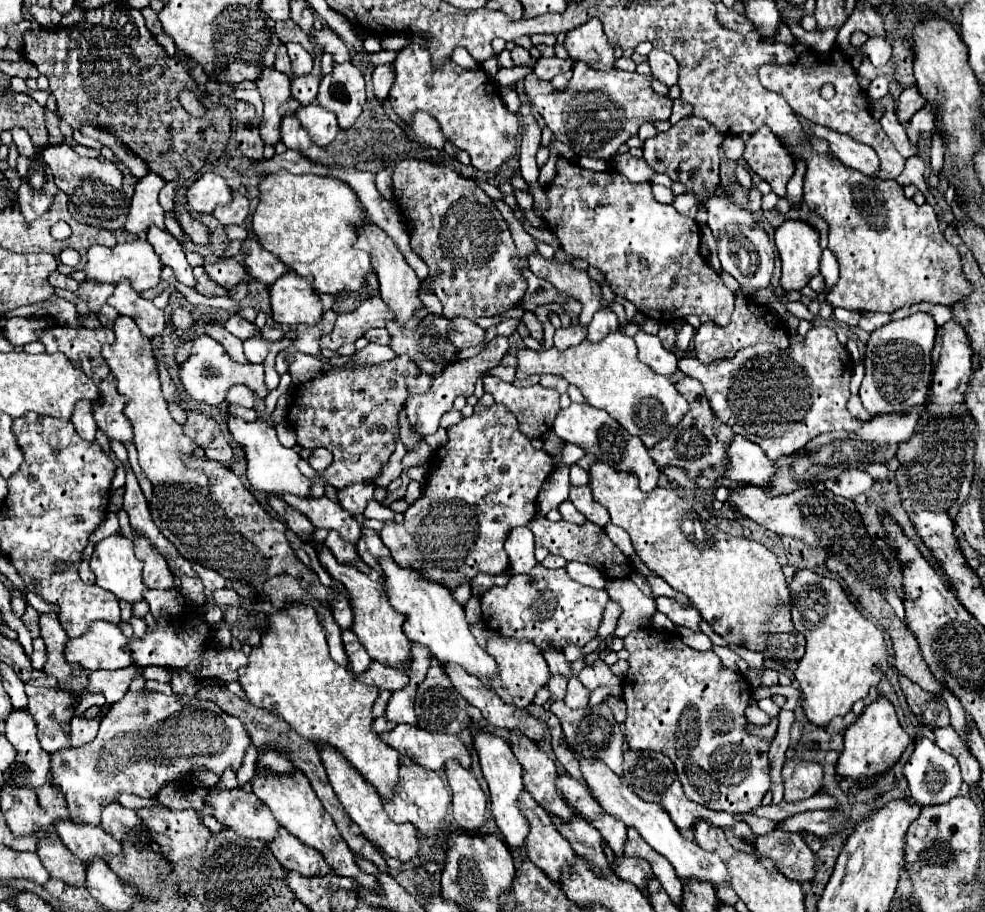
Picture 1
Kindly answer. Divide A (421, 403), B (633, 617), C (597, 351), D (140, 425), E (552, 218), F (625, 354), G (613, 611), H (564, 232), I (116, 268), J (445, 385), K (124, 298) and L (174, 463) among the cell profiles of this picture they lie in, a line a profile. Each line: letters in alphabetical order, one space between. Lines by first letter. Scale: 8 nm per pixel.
A J
B
C F
D L
E H
G
I
K

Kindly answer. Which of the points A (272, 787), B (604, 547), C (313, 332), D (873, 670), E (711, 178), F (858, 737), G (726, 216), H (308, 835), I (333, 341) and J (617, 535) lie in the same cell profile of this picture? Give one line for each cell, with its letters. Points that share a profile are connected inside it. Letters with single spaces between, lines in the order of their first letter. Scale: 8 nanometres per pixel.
A H
B
C
D
E
F
G
I
J

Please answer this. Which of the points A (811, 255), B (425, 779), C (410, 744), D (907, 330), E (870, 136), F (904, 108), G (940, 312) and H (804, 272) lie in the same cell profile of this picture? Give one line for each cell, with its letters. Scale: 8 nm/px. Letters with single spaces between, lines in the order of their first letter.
A H
B
C
D
E
F
G

